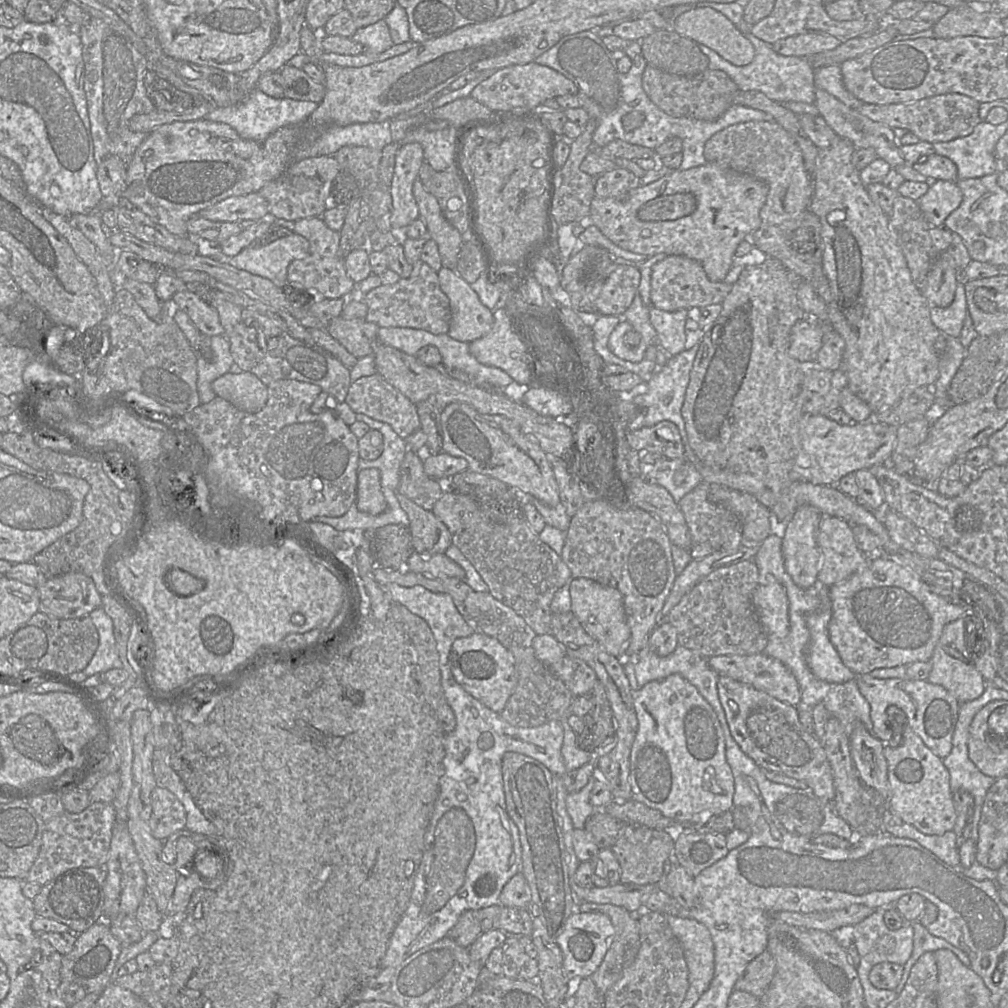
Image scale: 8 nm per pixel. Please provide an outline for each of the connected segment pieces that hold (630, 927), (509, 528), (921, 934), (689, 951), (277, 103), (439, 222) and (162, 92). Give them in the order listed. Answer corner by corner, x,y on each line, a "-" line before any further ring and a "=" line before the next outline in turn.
579,901
578,912
599,912
607,915
613,925
614,935
610,941
608,950
598,969
590,976
596,985
599,994
604,994
622,977
624,971
634,962
640,949
639,923
637,917
623,907
607,904
=
445,491
435,503
432,512
446,525
452,536
452,544
459,548
477,570
487,584
489,593
512,608
537,635
551,634
551,602
555,593
573,577
561,556
540,540
539,536
532,531
526,518
517,523
494,524
483,514
474,498
454,491
=
919,920
911,922
910,924
914,930
913,951
908,961
903,965
904,967
903,975
900,983
895,989
898,995
904,989
907,980
910,976
910,971
912,967
915,965
917,960
926,952
934,952
939,949
950,950
959,958
959,960
965,966
970,967
971,961
965,952
953,946
951,943
947,942
946,940
931,935
927,931
927,928
924,927
=
666,915
666,920
682,946
688,968
688,982
701,996
714,977
715,952
709,930
692,918
=
254,89
242,102
227,107
216,107
204,119
231,126
243,139
262,142
279,128
304,125
317,106
318,103
311,101
296,101
286,97
276,99
259,89
=
418,177
414,181
412,192
418,206
419,217
426,225
428,237
437,243
442,266
456,271
464,237
448,222
437,200
425,191
=
149,68
144,76
146,92
154,107
164,111
183,111
199,106
202,97
194,97
184,92

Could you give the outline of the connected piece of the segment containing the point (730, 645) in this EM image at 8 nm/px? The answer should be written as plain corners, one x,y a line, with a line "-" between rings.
753,560
719,567
702,578
667,614
666,620
677,631
678,645
706,658
763,653
769,638
752,603
758,584
759,571

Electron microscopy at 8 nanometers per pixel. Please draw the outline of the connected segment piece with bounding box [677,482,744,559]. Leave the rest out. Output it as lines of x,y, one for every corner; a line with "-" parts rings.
701,482
677,503
684,514
691,534
688,550
692,559
704,558
720,550
736,550
743,544
743,527
740,519
726,507
708,499
710,485

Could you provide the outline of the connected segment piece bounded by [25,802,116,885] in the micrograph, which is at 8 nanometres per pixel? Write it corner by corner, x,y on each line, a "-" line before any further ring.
93,802
81,813
65,811
45,822
42,846
25,881
45,885
70,869
103,867
108,860
116,811
112,803

